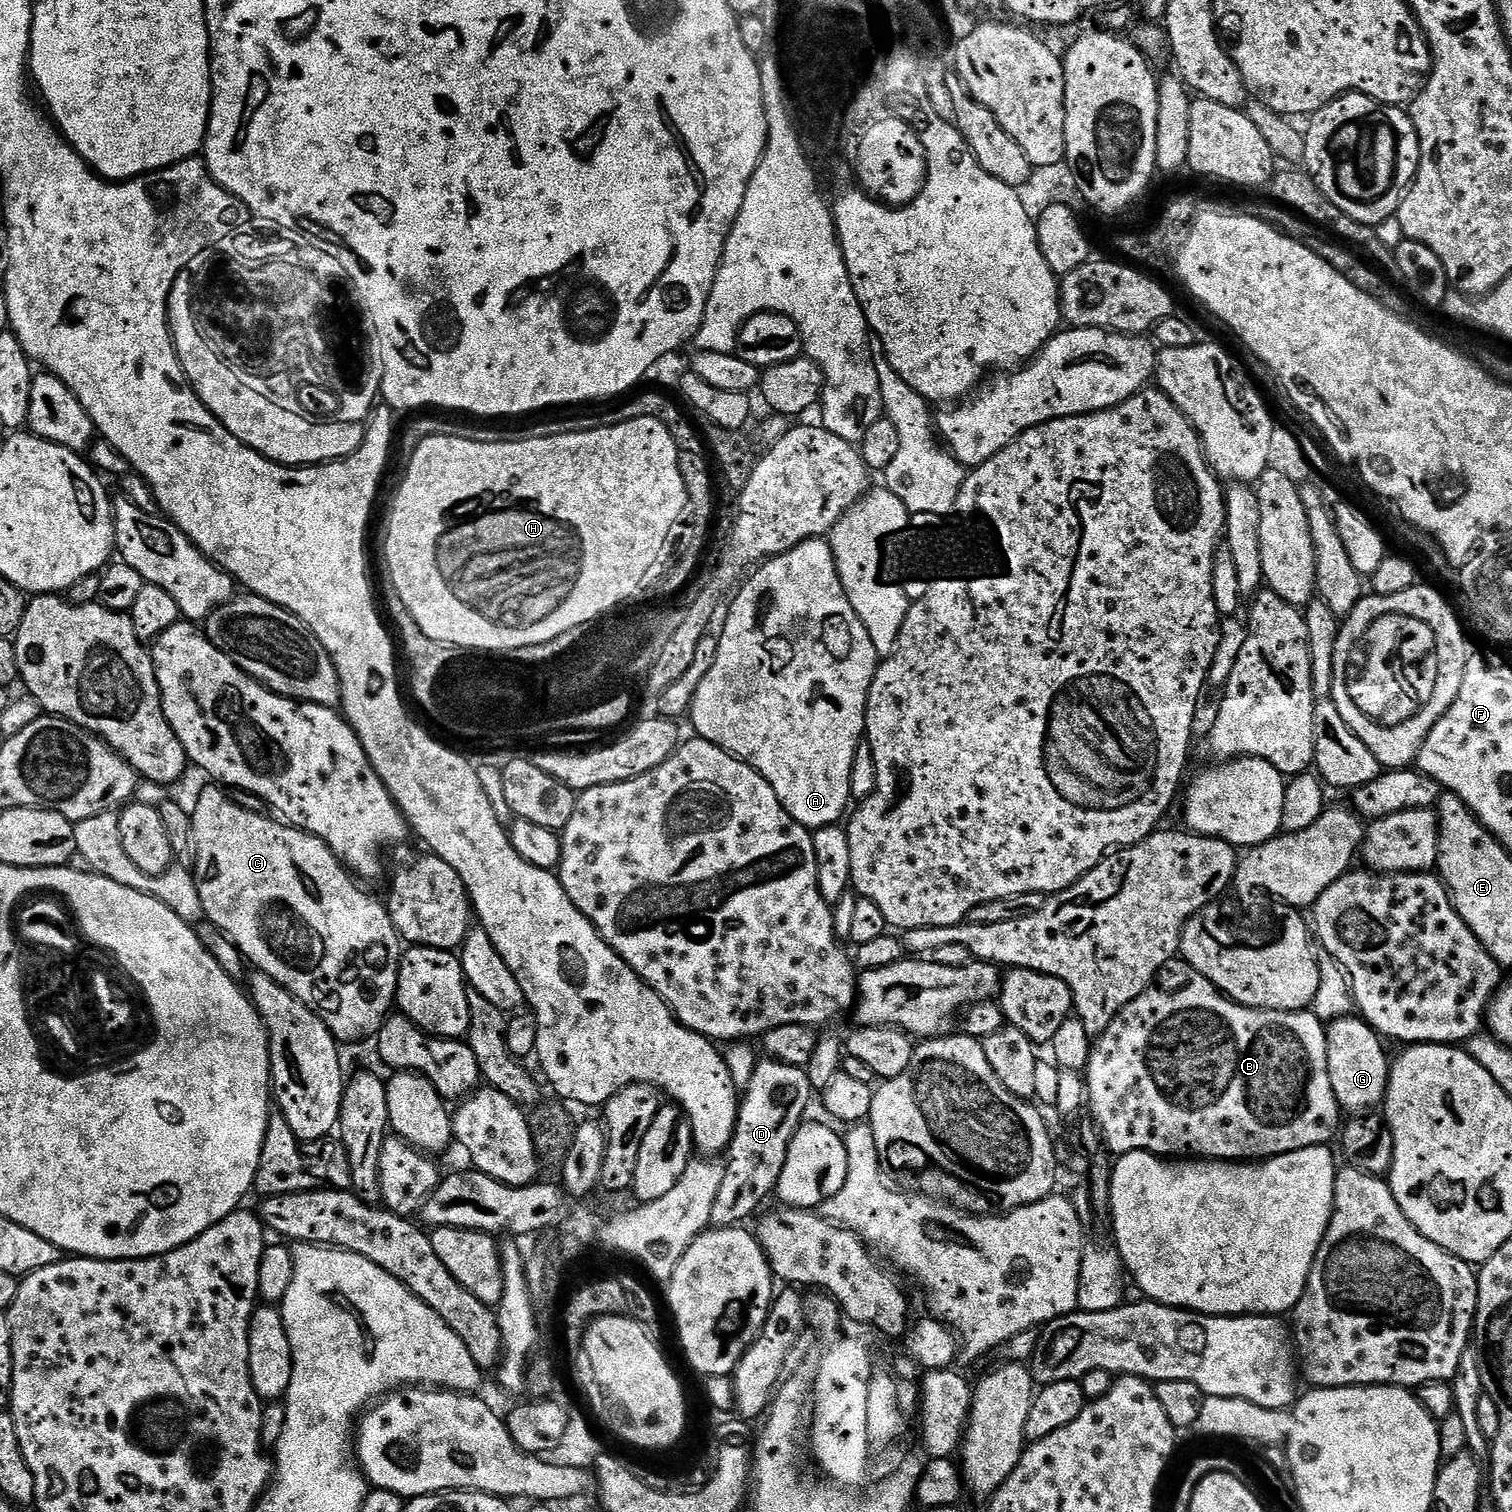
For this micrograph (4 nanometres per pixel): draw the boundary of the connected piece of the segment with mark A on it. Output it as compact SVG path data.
M824 538L807 540L796 548L761 563L739 585L738 591L731 597L731 606L732 609L724 620L724 629L718 632L714 666L710 668L710 674L702 682L702 686L698 688L698 694L692 703L690 721L692 720L693 726L696 727L695 735L706 742L714 742L714 746L726 750L731 756L736 756L749 764L755 772L762 774L762 778L770 782L774 794L778 794L778 802L782 802L787 812L804 828L815 830L831 824L840 824L845 819L849 811L848 804L850 805L852 800L854 758L866 736L868 695L882 658L874 650L874 642L870 642L870 634L866 634L866 626L862 626L854 606L850 606L848 595L840 581L840 570L836 565L831 543Z

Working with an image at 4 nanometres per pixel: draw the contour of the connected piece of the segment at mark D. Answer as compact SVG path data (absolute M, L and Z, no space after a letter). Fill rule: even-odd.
M764 1058L757 1063L752 1081L746 1085L748 1094L742 1098L740 1113L736 1119L736 1133L732 1135L730 1153L732 1158L728 1161L724 1171L722 1190L718 1190L718 1198L712 1211L712 1224L717 1228L731 1228L743 1225L764 1204L764 1199L775 1193L776 1184L783 1176L783 1170L788 1158L788 1148L800 1125L805 1123L808 1112L808 1103L812 1100L814 1089L812 1077L804 1068L795 1068L784 1064L780 1060Z

